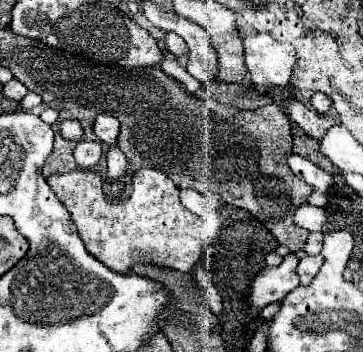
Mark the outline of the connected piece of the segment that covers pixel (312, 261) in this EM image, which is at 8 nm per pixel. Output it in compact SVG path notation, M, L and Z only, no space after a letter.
M306 255L306 257L302 257L302 259L300 259L300 263L298 263L298 277L300 277L300 285L308 285L308 283L316 277L318 269L322 267L322 263L324 263L324 257L322 257L322 255L314 255L314 257Z

